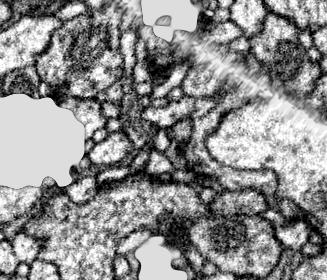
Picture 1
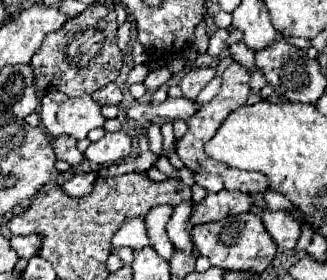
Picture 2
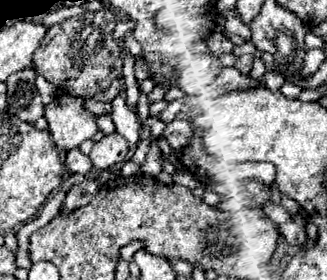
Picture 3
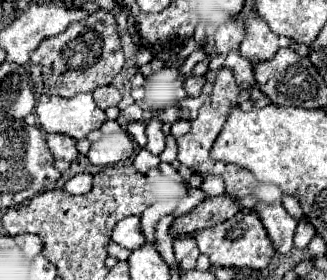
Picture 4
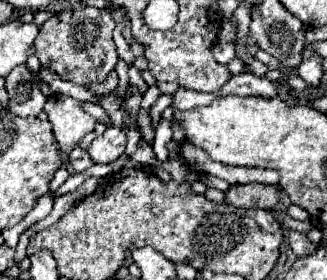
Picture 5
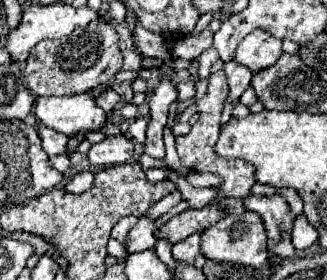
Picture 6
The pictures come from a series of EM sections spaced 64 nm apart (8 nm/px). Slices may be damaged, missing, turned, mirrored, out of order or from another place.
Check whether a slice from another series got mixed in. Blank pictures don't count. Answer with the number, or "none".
none

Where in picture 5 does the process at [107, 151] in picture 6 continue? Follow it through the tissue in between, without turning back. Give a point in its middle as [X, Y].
[112, 145]

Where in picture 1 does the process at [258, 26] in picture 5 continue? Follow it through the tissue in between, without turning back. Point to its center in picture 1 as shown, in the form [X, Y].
[277, 47]

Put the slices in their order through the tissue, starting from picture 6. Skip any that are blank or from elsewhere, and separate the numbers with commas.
6, 4, 2, 1, 3, 5

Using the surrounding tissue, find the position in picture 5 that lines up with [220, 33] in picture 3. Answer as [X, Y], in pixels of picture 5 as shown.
[222, 38]

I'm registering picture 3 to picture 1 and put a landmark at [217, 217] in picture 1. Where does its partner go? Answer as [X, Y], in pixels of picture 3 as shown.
[215, 219]

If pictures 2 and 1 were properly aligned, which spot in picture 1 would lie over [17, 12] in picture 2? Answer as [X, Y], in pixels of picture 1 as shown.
[21, 15]

